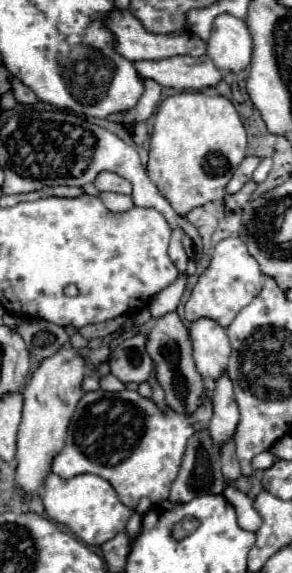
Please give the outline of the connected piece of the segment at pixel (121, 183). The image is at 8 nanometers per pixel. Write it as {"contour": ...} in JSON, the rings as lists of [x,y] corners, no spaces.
{"contour":[[[101,172],[97,180],[93,182],[99,192],[117,192],[117,194],[131,194],[129,180],[113,174],[113,172]]]}

